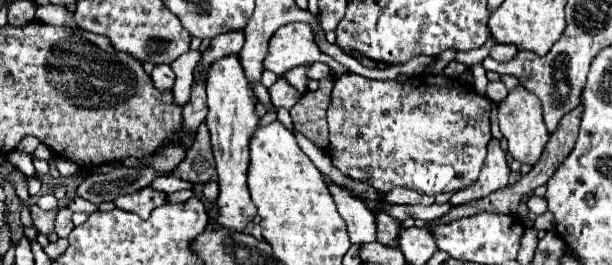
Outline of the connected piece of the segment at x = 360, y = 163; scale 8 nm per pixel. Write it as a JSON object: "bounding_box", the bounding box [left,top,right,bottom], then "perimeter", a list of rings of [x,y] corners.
{"bounding_box":[327,73,491,195],"perimeter":[[[345,73],[335,79],[331,97],[327,109],[329,155],[343,175],[367,181],[381,193],[389,193],[395,187],[407,187],[423,195],[459,191],[477,181],[491,139],[491,125],[489,103],[477,95],[471,85],[445,75],[417,75],[399,83],[395,79],[377,81]]]}

